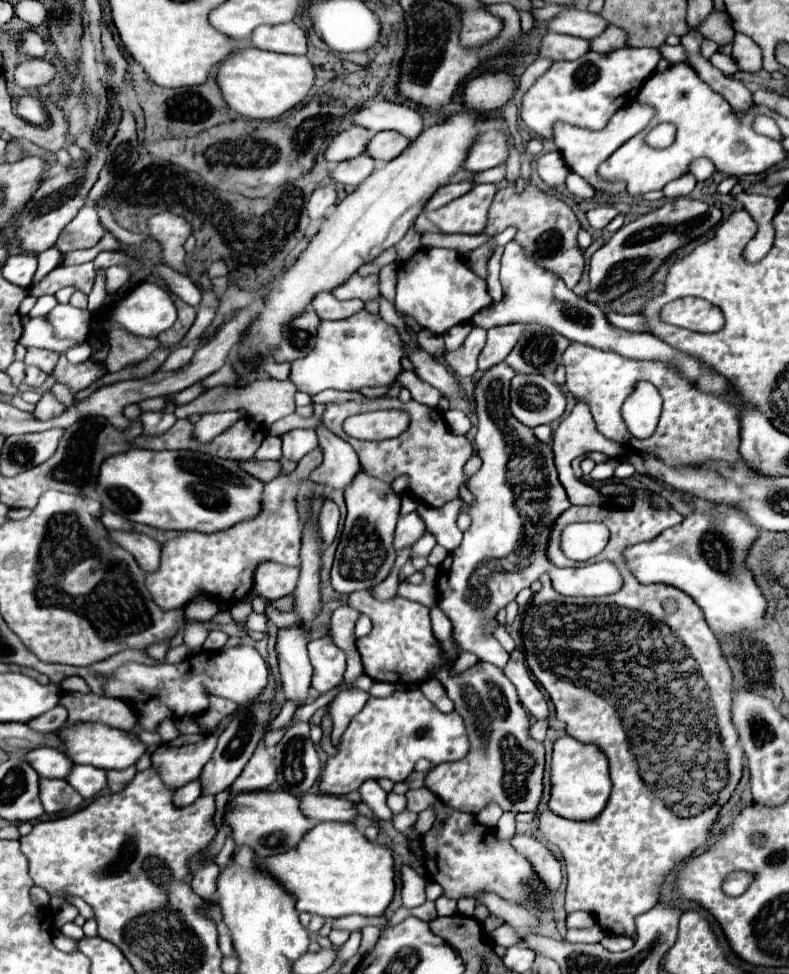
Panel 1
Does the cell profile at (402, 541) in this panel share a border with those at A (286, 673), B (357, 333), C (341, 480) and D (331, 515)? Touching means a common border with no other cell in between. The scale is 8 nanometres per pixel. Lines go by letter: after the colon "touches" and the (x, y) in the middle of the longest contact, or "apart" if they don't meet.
A: apart
B: apart
C: apart
D: apart

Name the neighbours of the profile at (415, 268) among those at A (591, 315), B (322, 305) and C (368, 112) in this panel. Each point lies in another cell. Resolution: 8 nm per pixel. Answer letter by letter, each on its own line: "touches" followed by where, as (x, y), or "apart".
A: touches (479, 311)
B: apart
C: apart

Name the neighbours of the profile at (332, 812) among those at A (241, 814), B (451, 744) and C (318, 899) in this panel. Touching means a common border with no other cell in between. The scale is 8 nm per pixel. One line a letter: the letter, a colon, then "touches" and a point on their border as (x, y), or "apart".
A: touches (303, 811)
B: touches (332, 794)
C: touches (335, 821)

